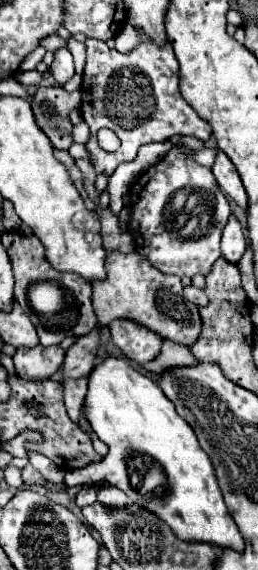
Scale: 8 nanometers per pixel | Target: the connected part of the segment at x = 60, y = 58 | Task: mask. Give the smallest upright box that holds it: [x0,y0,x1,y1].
[51,48,75,84]

